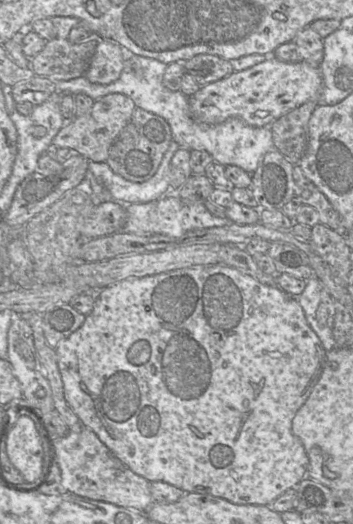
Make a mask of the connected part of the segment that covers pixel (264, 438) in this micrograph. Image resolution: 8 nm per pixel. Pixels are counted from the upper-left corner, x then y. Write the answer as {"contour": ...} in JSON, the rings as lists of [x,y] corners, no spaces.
{"contour":[[[221,264],[124,279],[95,294],[92,312],[76,331],[58,343],[55,352],[69,406],[119,460],[149,482],[167,482],[185,492],[209,494],[238,505],[267,506],[308,474],[309,458],[294,432],[293,418],[318,381],[327,351],[309,325],[297,297],[289,297],[279,287],[262,284],[236,268]]]}

